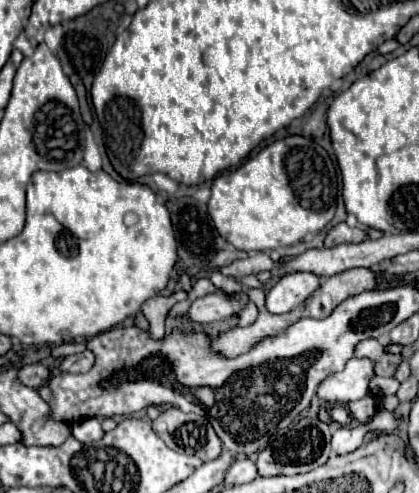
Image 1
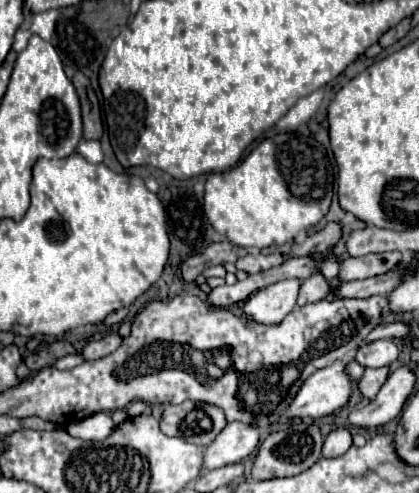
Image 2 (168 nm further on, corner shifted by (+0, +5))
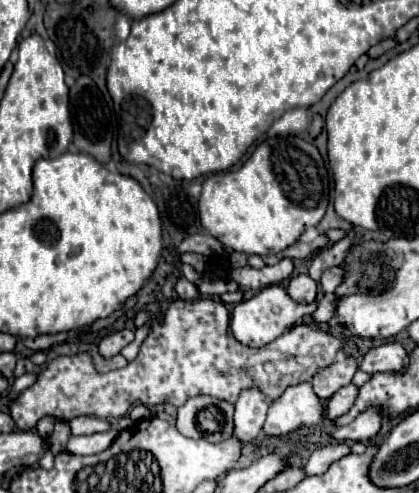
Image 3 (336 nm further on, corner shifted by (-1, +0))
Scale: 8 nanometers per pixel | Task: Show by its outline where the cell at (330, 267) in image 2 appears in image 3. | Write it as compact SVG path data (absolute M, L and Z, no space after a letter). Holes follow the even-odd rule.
M319 271L319 277L314 279L318 284L315 301L308 305L295 303L295 301L287 295L285 287L281 287L281 285L265 287L265 289L261 289L259 293L255 293L251 299L237 303L235 309L233 309L233 313L231 313L231 323L229 323L231 335L233 335L239 343L243 343L245 347L265 347L267 343L275 341L275 339L277 339L279 335L283 335L289 327L301 323L313 309L316 309L317 303L319 303L321 297L324 295L324 292L319 287L321 273L322 271Z

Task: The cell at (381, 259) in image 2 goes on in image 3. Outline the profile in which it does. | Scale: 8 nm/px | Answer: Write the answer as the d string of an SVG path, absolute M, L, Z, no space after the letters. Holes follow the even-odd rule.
M329 267L321 273L321 279L319 279L319 287L325 291L325 293L333 293L335 287L339 285L339 279L343 279L343 267Z

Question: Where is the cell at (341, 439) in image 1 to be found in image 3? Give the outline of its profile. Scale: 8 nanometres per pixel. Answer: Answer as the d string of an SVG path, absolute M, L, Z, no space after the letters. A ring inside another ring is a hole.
M335 443L335 445L327 445L327 447L319 447L311 453L309 461L305 463L305 475L321 475L325 473L331 463L339 461L341 457L349 455L351 449L345 445L345 443Z

